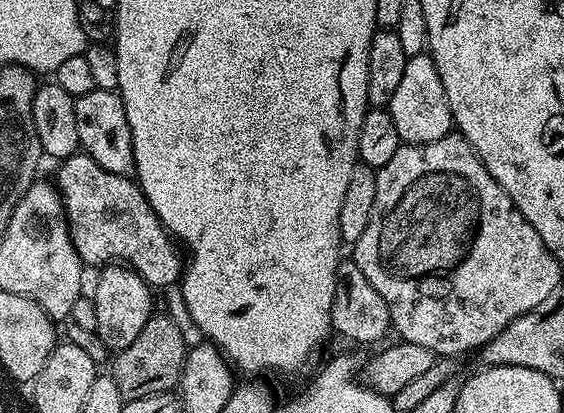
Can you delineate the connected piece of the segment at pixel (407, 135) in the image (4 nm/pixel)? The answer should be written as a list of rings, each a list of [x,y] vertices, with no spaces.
[[[430,53],[412,54],[408,57],[405,72],[401,75],[397,92],[393,92],[389,109],[400,143],[420,146],[441,140],[446,134],[452,133],[453,119],[449,100],[445,96],[445,84],[441,84],[437,64],[431,59]]]

